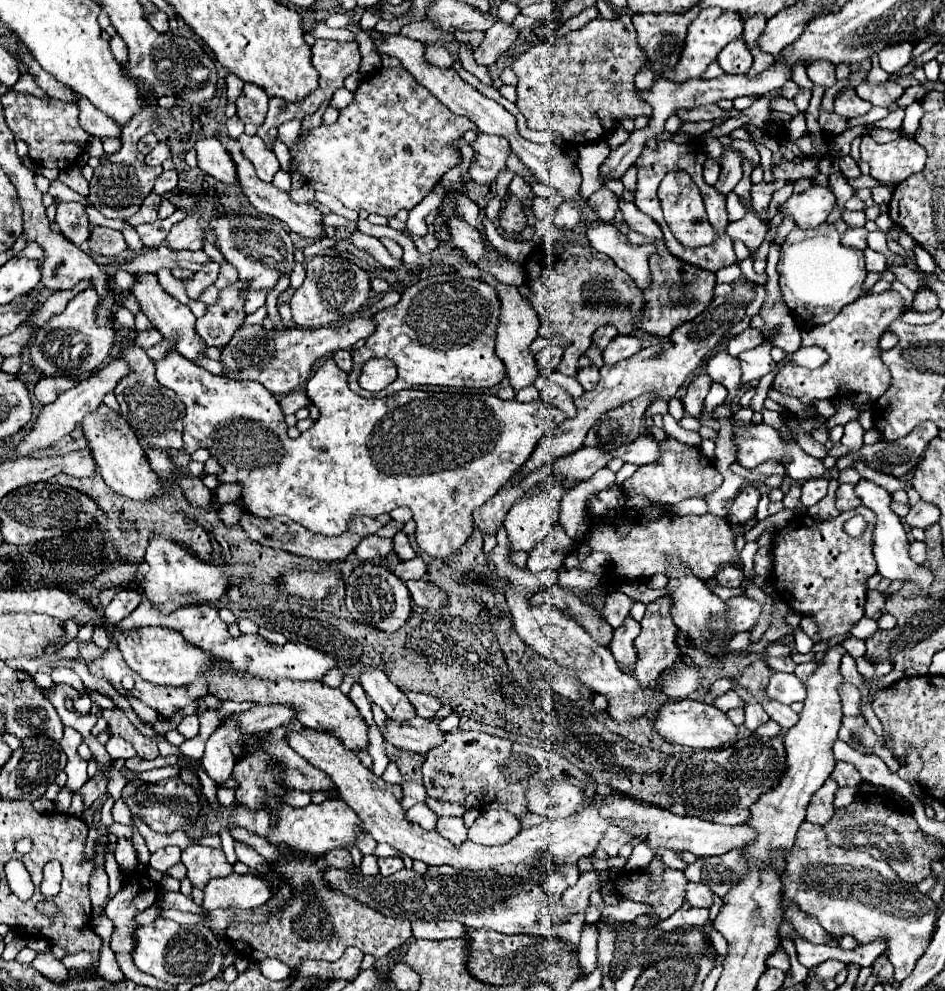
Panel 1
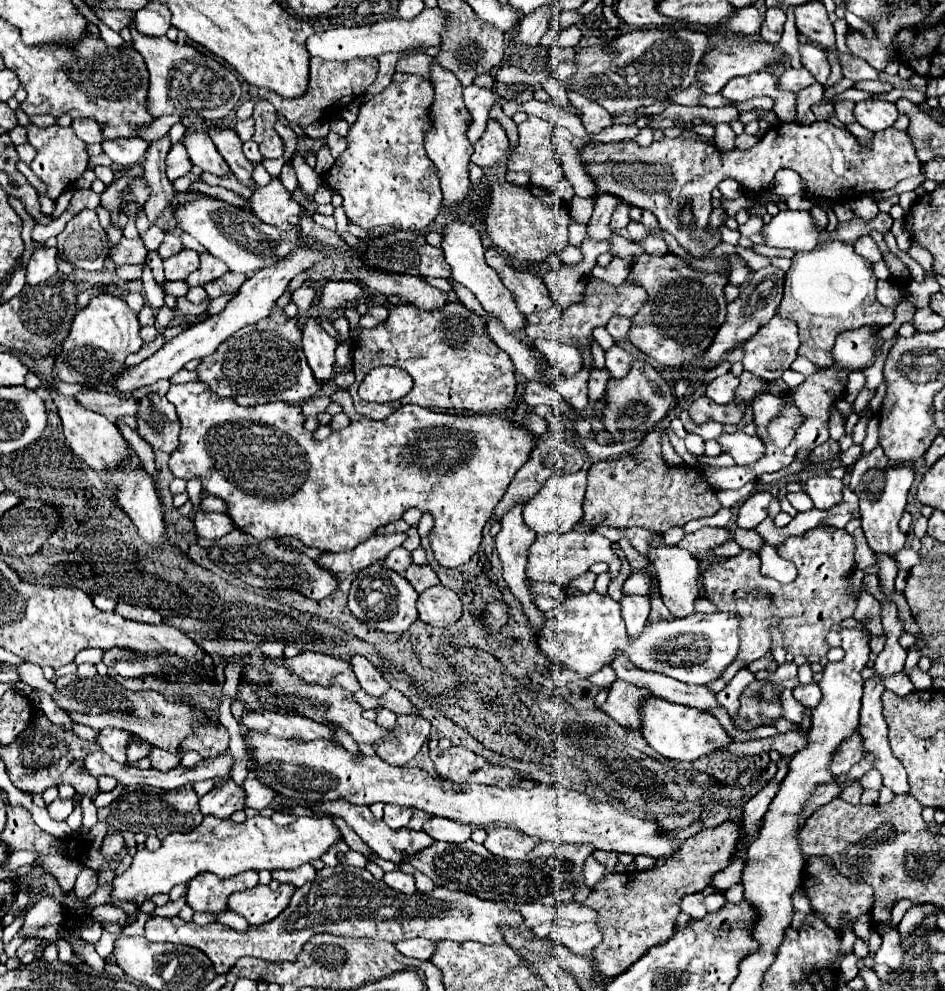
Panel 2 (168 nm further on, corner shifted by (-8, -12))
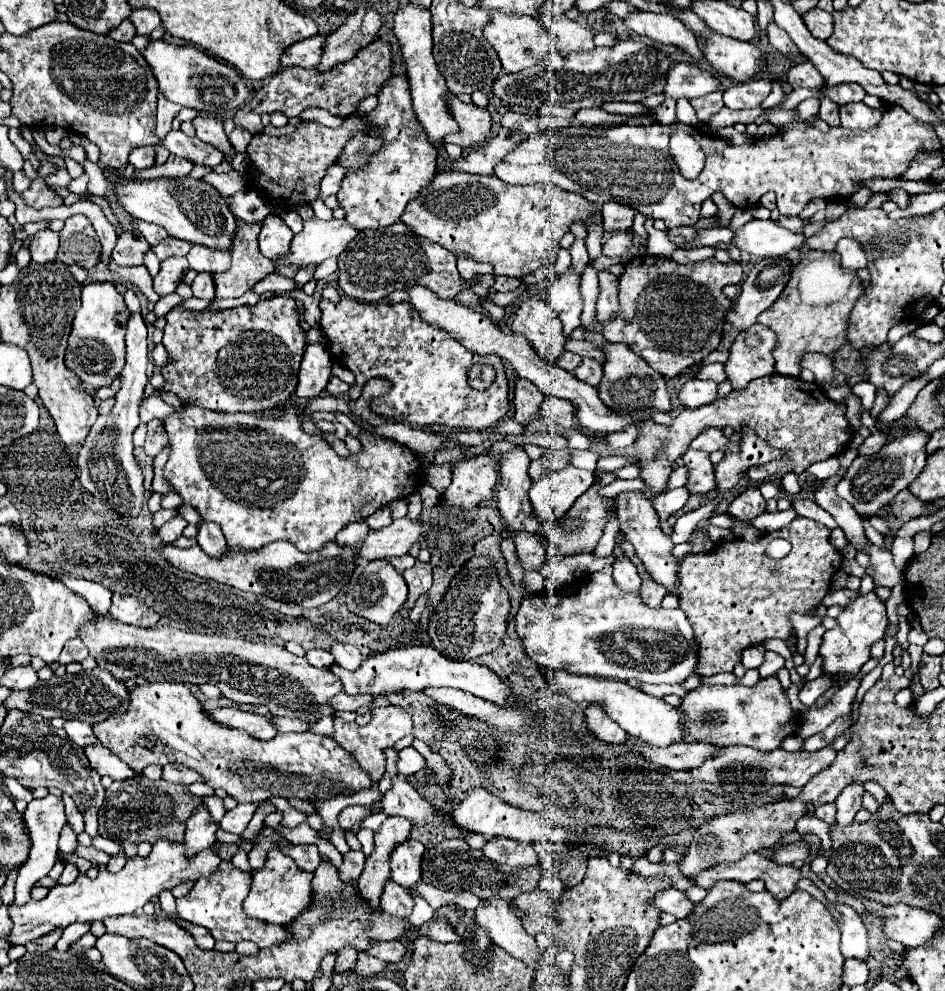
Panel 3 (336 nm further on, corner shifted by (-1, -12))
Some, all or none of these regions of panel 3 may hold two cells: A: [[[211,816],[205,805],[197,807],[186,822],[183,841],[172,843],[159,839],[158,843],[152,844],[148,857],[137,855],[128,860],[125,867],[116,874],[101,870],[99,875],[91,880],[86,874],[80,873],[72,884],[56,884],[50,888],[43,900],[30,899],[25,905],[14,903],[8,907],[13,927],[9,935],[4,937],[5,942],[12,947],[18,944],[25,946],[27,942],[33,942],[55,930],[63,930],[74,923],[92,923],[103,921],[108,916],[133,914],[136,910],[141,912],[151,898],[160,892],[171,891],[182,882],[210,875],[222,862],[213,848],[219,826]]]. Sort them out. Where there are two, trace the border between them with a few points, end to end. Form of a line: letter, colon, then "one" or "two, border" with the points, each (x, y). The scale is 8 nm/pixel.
A: two, border (183, 841), (183, 853), (188, 858), (208, 847), (212, 847)

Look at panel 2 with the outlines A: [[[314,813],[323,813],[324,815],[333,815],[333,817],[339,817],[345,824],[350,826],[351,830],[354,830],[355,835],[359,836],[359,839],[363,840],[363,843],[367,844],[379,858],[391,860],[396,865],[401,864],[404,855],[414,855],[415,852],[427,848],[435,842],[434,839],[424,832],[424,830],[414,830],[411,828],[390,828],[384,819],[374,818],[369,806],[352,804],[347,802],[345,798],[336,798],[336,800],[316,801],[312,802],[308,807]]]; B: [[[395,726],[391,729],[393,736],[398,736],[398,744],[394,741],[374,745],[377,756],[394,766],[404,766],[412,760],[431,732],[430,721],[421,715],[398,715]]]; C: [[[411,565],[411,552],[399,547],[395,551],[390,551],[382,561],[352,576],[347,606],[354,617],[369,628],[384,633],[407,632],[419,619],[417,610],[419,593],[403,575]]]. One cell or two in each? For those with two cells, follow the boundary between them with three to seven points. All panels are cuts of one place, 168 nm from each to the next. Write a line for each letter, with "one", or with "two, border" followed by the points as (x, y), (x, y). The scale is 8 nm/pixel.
A: one
B: one
C: two, border (381, 561), (385, 567), (393, 569), (402, 575)

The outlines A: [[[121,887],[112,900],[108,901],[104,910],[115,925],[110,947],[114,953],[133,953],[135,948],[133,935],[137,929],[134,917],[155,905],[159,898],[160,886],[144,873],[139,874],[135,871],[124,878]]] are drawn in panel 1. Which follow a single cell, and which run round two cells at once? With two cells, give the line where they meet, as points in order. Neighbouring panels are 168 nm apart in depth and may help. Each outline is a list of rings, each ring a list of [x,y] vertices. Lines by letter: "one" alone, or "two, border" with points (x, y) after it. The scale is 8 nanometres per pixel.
A: one

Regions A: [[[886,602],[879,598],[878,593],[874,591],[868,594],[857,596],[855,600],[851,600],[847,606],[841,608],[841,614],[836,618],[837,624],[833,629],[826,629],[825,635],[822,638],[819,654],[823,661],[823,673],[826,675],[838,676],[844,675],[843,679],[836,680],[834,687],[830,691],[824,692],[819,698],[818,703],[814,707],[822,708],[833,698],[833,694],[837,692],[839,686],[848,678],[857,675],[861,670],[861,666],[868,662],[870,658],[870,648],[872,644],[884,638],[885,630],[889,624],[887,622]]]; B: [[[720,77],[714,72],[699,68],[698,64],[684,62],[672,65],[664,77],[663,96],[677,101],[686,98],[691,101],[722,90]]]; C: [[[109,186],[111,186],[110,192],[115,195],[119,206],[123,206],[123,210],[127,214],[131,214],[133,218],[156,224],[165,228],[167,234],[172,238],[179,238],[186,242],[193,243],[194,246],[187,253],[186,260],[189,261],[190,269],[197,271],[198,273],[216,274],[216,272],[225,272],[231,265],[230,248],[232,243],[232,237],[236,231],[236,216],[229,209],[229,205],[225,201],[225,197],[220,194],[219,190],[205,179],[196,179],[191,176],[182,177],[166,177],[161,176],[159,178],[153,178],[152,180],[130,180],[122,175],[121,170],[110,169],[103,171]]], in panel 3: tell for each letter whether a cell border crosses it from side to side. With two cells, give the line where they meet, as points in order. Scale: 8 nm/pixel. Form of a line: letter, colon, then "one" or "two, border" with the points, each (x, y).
A: one
B: one
C: two, border (194, 244), (201, 243), (208, 244), (211, 247), (229, 249)

